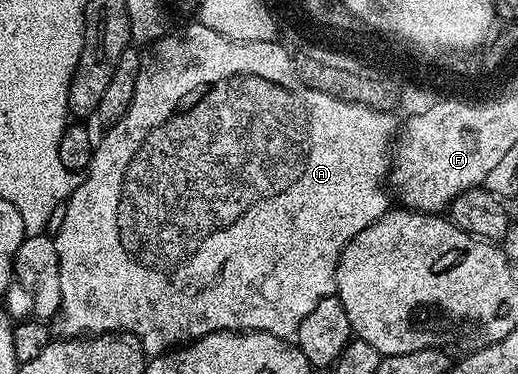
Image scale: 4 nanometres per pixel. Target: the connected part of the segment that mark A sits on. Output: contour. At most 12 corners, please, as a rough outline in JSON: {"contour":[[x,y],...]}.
{"contour":[[198,20],[53,234],[64,339],[290,339],[390,118]]}

